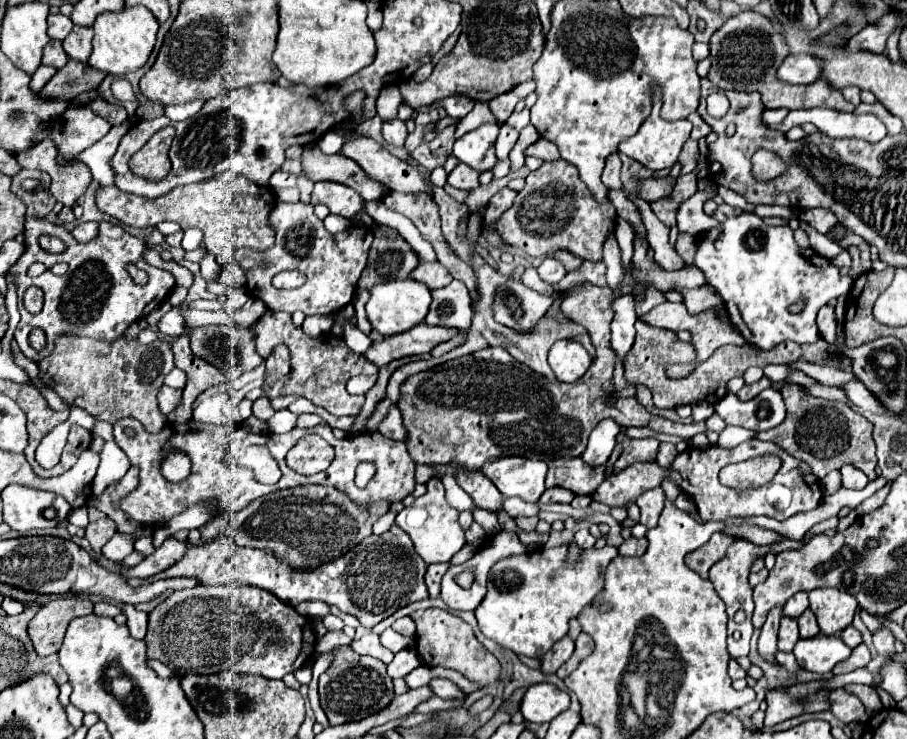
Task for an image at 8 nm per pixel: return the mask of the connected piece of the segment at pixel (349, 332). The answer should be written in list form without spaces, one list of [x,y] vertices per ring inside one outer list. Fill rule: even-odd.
[[[335,316],[335,320],[343,322],[345,324],[345,334],[343,334],[343,340],[349,342],[351,348],[355,348],[355,352],[365,352],[369,346],[371,346],[371,338],[367,334],[363,334],[359,328],[351,326],[351,322],[345,322],[343,316]]]

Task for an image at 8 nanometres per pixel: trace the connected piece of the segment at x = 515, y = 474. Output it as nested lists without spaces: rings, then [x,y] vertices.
[[[499,456],[487,460],[481,472],[499,488],[503,496],[519,496],[525,502],[537,502],[545,492],[545,460]]]

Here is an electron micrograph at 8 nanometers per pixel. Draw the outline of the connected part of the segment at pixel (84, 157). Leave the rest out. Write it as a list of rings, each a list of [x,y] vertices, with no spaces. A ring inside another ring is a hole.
[[[129,122],[113,126],[99,142],[95,142],[89,150],[83,150],[81,156],[77,156],[77,160],[85,162],[91,168],[93,180],[97,180],[101,186],[113,186],[115,170],[111,166],[111,158],[115,156],[117,146],[127,130],[129,130]]]

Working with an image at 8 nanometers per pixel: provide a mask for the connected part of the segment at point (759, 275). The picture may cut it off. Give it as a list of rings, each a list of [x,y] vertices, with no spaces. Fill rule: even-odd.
[[[749,212],[727,218],[717,228],[709,230],[703,240],[699,238],[693,264],[705,272],[707,284],[721,294],[733,326],[743,334],[747,342],[759,346],[761,350],[771,350],[785,340],[797,344],[819,342],[821,332],[815,322],[819,308],[825,306],[831,298],[837,298],[841,292],[849,292],[853,286],[853,278],[841,276],[839,268],[829,258],[817,254],[813,248],[797,246],[789,226],[765,226],[759,216]],[[797,302],[803,302],[805,306],[799,314],[793,314],[789,308]]]

